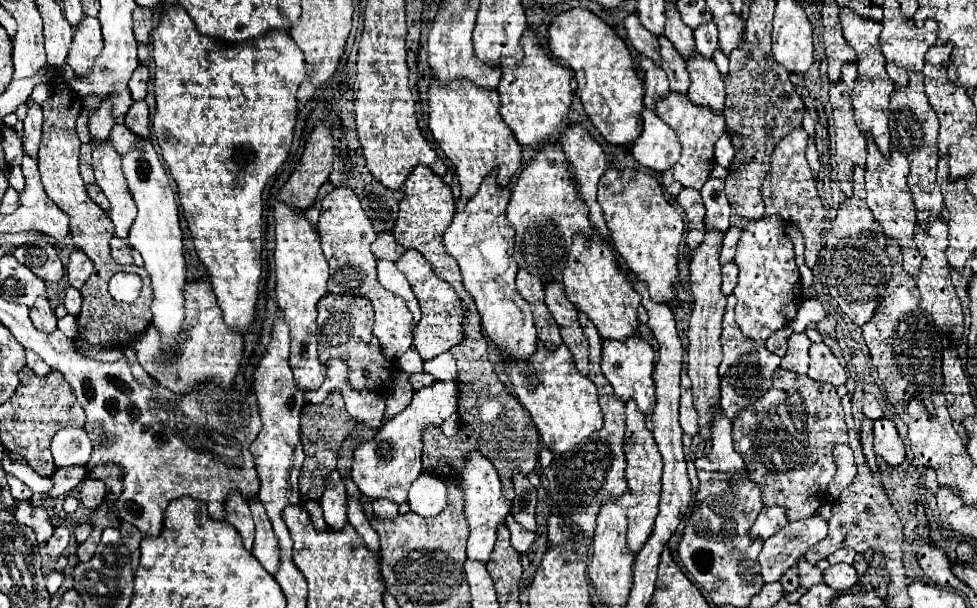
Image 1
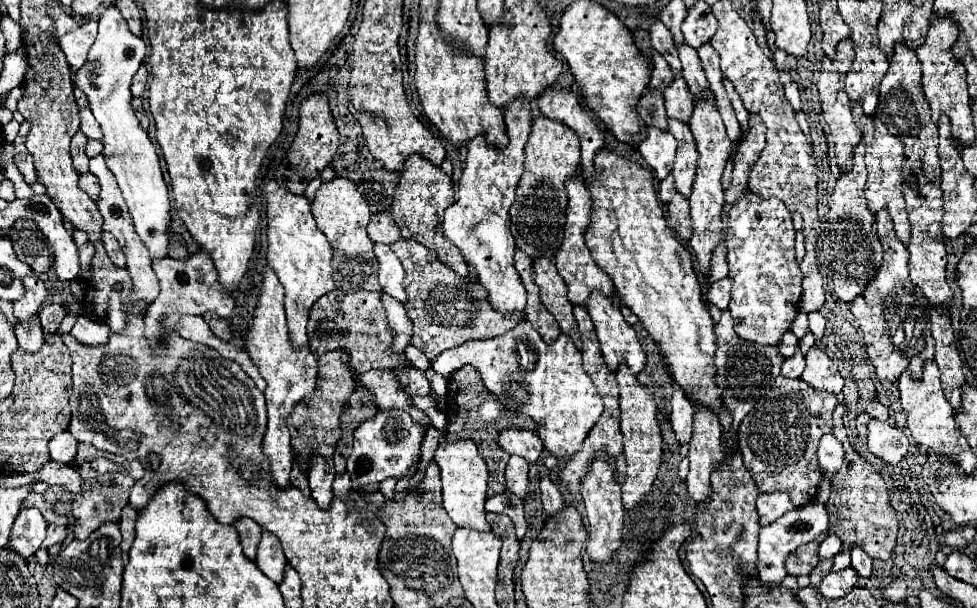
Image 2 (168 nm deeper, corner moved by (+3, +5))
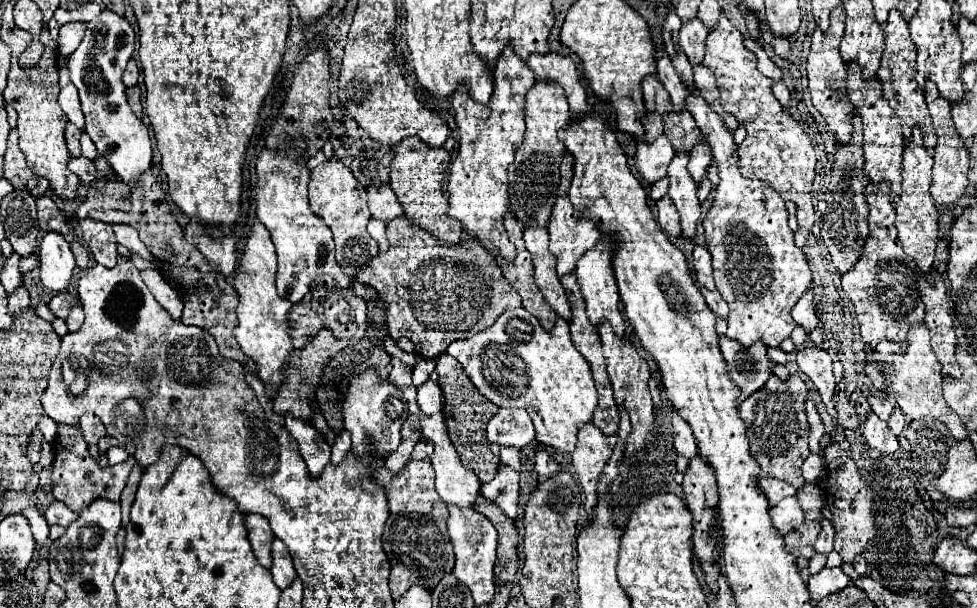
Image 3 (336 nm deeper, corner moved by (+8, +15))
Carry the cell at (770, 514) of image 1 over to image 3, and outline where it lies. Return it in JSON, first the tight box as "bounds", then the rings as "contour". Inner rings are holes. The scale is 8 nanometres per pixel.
{"bounds":[759,477,797,505],"contour":[[[771,477],[759,479],[759,487],[761,487],[763,493],[767,495],[769,505],[777,505],[781,499],[785,499],[785,497],[797,493],[793,485],[785,483],[785,481],[779,481],[779,479],[771,479]]]}

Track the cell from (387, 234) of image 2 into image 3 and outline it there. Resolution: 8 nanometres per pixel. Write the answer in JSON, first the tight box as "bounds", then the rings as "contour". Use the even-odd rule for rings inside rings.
{"bounds":[367,183,403,221],"contour":[[[389,183],[369,187],[367,197],[369,197],[369,209],[371,209],[373,217],[383,219],[383,221],[391,221],[391,219],[403,215],[403,207],[397,201]]]}

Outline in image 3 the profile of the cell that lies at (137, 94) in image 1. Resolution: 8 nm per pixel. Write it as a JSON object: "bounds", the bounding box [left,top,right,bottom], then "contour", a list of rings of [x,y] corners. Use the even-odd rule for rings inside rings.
{"bounds":[123,59,139,87],"contour":[[[131,59],[129,65],[127,65],[127,69],[125,69],[125,73],[123,73],[123,83],[127,87],[131,87],[131,85],[137,85],[137,79],[139,79],[139,69],[137,69],[135,61]]]}

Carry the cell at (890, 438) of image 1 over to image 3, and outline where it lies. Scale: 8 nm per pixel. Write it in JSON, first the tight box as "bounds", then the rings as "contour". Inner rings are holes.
{"bounds":[863,413,899,453],"contour":[[[869,413],[863,423],[863,439],[871,449],[877,449],[881,453],[893,453],[899,449],[897,437],[875,413]]]}

